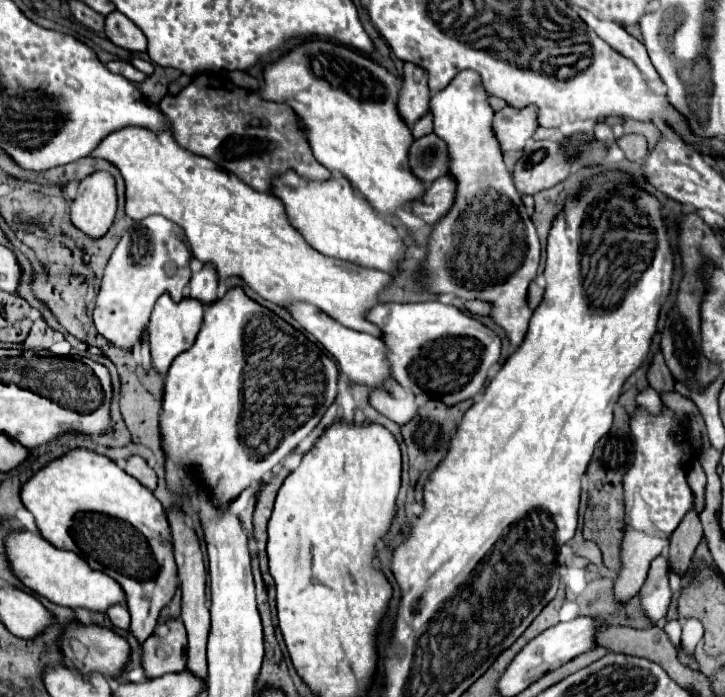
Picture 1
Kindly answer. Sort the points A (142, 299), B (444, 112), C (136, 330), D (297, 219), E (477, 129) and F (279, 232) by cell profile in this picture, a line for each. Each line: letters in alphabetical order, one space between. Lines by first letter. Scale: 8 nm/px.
A C
B E
D
F

